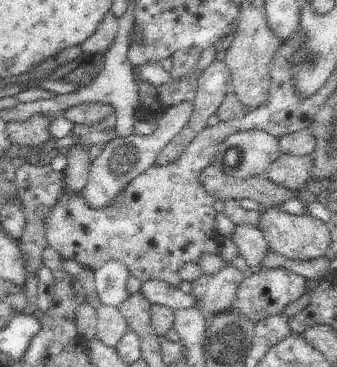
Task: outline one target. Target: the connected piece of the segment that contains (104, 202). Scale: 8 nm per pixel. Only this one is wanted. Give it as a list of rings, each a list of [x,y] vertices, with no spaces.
[[[183,102],[178,106],[171,106],[158,117],[159,126],[153,134],[149,136],[135,134],[126,138],[117,137],[110,141],[97,156],[97,159],[94,159],[90,164],[88,180],[81,191],[86,204],[94,210],[106,208],[110,204],[114,205],[114,199],[126,190],[126,186],[155,164],[159,152],[169,143],[170,139],[173,139],[185,127],[193,108],[194,102]]]

